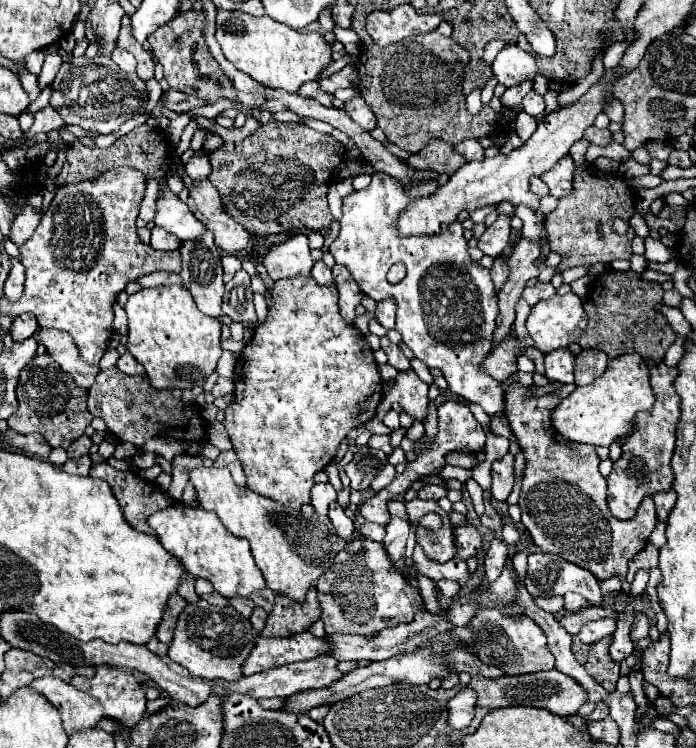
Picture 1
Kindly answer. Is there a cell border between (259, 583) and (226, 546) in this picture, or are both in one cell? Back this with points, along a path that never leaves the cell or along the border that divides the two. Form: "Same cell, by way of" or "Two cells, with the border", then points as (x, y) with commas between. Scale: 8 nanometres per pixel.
Same cell, by way of (238, 565)

